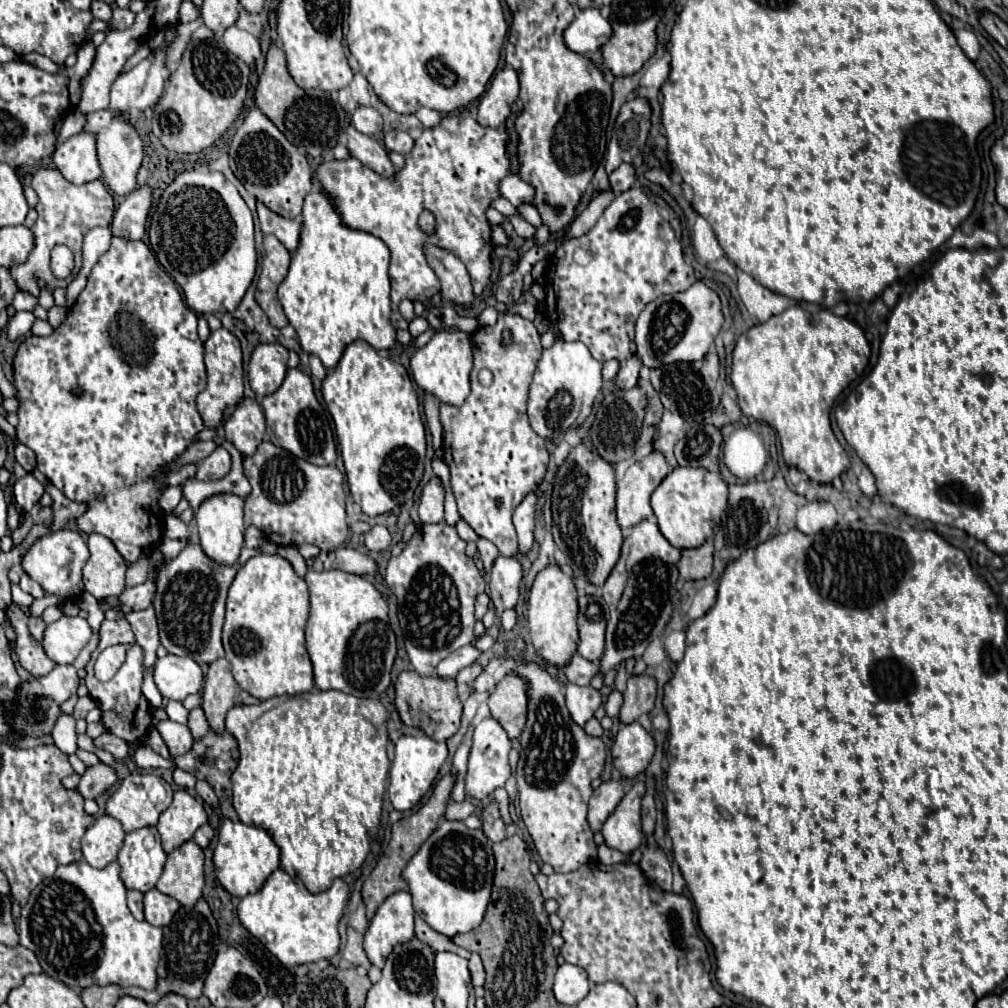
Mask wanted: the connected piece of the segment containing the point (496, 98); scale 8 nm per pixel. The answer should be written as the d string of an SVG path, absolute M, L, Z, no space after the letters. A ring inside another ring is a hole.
M505 66L493 76L489 88L483 92L477 122L481 126L491 128L501 126L507 120L511 104L515 102L517 96L519 96L519 74L511 66Z

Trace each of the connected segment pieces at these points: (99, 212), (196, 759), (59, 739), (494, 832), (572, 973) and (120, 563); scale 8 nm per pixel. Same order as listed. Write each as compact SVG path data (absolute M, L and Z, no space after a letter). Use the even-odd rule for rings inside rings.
M41 168L31 176L31 186L39 196L39 202L35 206L37 210L37 222L33 224L33 234L35 234L35 248L31 252L31 256L27 258L25 264L13 266L11 268L11 276L17 284L17 288L21 292L27 292L35 298L39 298L39 288L35 284L35 278L43 278L49 290L55 288L67 288L71 284L73 278L77 278L79 270L81 270L81 244L85 234L95 228L95 226L109 226L111 218L113 218L113 196L111 192L105 188L105 184L101 180L93 180L81 186L71 184L69 180L63 178L63 174L57 168ZM57 244L65 244L73 250L75 254L75 268L71 272L71 276L67 276L65 280L57 280L49 268L49 252L53 246Z
M209 730L201 740L193 742L193 748L185 756L177 756L173 760L175 760L177 768L181 768L185 772L191 772L197 778L203 776L203 780L207 780L211 784L211 788L215 790L215 794L219 796L219 806L223 810L223 816L227 816L231 820L237 820L237 814L235 814L233 804L231 804L231 774L237 768L239 750L237 750L237 740L229 732L217 734L217 732Z
M61 713L59 722L55 724L55 730L53 730L53 742L61 752L75 754L77 734L75 734L75 718L73 716Z
M491 802L483 808L483 832L491 842L501 842L505 840L505 824L501 820L497 802Z
M561 964L555 974L553 992L559 1004L577 1004L589 992L587 972L575 964Z
M89 534L87 544L91 558L83 568L85 590L97 600L119 596L125 588L125 558L117 552L113 542L101 534Z

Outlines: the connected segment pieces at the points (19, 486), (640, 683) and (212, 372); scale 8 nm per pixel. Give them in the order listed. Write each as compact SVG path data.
M25 474L13 486L13 494L15 494L17 504L27 512L33 508L33 504L39 502L43 492L45 492L45 486L41 482L37 482L33 474Z
M647 674L631 676L627 680L627 690L623 692L623 708L621 708L621 722L629 724L635 722L641 714L649 714L655 704L655 690L657 690L657 680Z
M219 328L209 334L205 342L205 366L207 366L207 388L197 396L197 410L205 428L217 428L223 422L227 406L241 402L243 398L243 366L241 366L241 344L229 330Z

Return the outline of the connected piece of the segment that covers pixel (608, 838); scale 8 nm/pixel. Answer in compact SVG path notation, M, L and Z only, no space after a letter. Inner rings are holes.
M637 780L623 796L619 806L603 824L605 844L623 854L631 854L643 844L641 830L641 798L645 794L645 782Z

